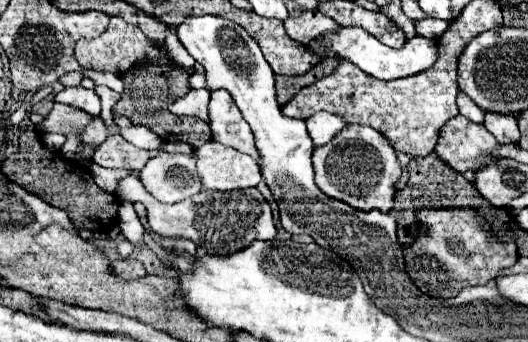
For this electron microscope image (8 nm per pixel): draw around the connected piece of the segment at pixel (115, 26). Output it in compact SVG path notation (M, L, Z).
M116 16L110 18L110 26L102 36L76 42L76 60L80 62L82 68L106 70L118 76L122 76L130 66L134 66L134 62L144 58L158 58L158 56L160 56L160 50L156 50L156 46L152 46L148 38L144 38L140 28L126 24L122 18L116 18Z

